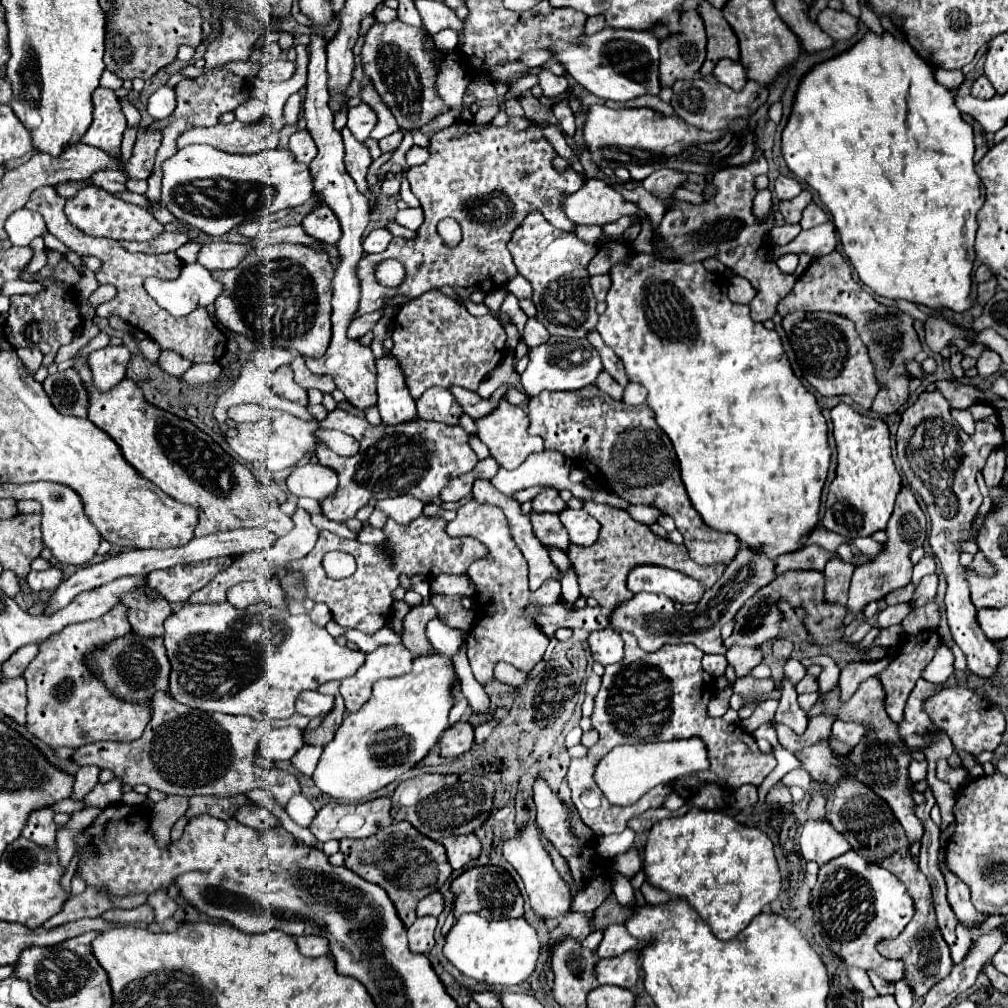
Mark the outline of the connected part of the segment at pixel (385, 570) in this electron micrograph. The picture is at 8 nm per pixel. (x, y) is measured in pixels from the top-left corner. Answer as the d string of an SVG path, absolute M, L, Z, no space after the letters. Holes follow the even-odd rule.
M425 514L417 516L409 524L397 524L395 520L389 518L385 524L385 534L389 536L389 546L393 548L393 554L387 554L381 546L339 538L337 534L323 530L315 548L305 558L293 562L289 566L289 572L299 570L307 578L307 596L313 602L327 604L333 614L333 620L339 626L373 634L391 620L389 616L393 606L391 592L399 586L399 574L411 576L415 572L423 572L425 576L437 576L441 572L467 572L473 560L487 556L487 548L481 542L477 542L475 538L451 538L447 536L445 526L447 526L445 520L429 518ZM331 550L349 552L357 560L357 570L351 578L345 580L327 578L321 560Z

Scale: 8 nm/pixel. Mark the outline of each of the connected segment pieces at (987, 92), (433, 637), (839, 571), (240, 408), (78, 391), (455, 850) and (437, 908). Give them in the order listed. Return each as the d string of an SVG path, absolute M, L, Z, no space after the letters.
M979 76L971 88L971 96L975 98L993 98L995 96L995 90L991 86L991 82L985 78L985 76Z
M439 618L429 620L429 624L425 628L425 634L427 634L427 640L445 656L457 654L457 650L465 644L465 640L463 640L465 632L443 624Z
M833 556L833 560L829 560L829 564L823 570L825 598L829 602L837 602L837 604L847 606L847 590L849 590L853 570L855 570L853 564L843 562L837 556Z
M237 404L227 410L229 418L235 420L237 424L241 422L257 422L263 418L263 406L259 404Z
M75 368L47 376L43 388L61 414L87 418L87 410L89 410L87 390L83 388L83 382L75 372Z
M475 834L447 838L447 840L443 840L443 846L447 850L447 858L449 858L449 864L453 866L453 870L461 870L467 862L479 858L479 854L481 854L481 842Z
M431 892L417 904L417 916L439 916L443 912L443 896L441 892Z

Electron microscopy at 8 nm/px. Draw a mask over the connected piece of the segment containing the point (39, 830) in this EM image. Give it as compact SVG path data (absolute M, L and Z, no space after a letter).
M45 806L45 808L31 812L21 836L27 836L29 840L37 842L39 846L53 848L55 846L55 834L57 834L57 824L55 824L53 816L55 816L53 806Z

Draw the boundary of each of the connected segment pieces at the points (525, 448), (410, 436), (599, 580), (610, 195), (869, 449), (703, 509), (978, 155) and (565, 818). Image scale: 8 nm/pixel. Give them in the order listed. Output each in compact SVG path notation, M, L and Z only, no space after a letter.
M501 400L495 412L491 412L489 416L485 416L481 420L475 420L475 424L479 430L479 440L489 448L491 458L495 458L497 464L505 470L515 470L517 466L521 466L525 462L525 458L529 454L545 450L543 440L539 436L531 436L527 432L527 428L529 428L527 414L519 406L509 404L507 400Z
M339 408L329 412L329 416L319 424L321 428L345 432L361 444L361 450L351 458L341 458L325 446L317 450L319 464L335 470L339 476L337 490L319 500L319 506L329 520L341 524L353 518L355 512L369 504L371 498L383 500L399 494L411 494L423 502L429 502L431 496L439 496L451 478L473 470L477 464L477 456L469 446L469 434L461 426L447 426L427 420L405 422L399 426L371 426L365 418L351 416Z
M585 500L583 502L583 510L589 512L599 524L601 524L601 532L599 532L599 540L589 546L575 546L571 544L567 550L567 556L579 576L579 588L583 596L591 596L599 602L599 606L615 610L623 600L631 600L633 592L627 590L627 572L631 568L635 568L637 564L651 564L651 566L663 566L669 570L679 570L695 580L699 580L703 584L703 588L711 588L725 570L725 564L695 564L685 546L673 544L665 538L659 538L657 534L651 532L649 526L635 522L627 510L609 506L609 504L597 504L593 500Z
M591 178L583 188L563 200L563 210L567 218L575 224L609 224L621 216L635 216L639 208L625 200L621 192L611 188L599 178Z
M839 404L831 410L833 436L839 452L837 478L829 488L827 510L821 520L825 530L855 538L873 536L877 530L885 530L893 512L895 496L901 488L901 476L895 470L891 458L889 428L883 420L861 416L851 406Z
M629 254L625 260L629 264L621 262L611 268L611 290L607 294L607 310L599 316L597 332L605 340L607 346L615 350L615 354L623 360L625 370L629 374L631 382L643 384L649 390L647 404L653 408L659 428L669 436L673 442L673 448L677 452L679 468L681 468L681 480L687 488L689 500L695 506L697 512L701 512L703 522L719 532L729 532L739 538L741 544L745 544L751 550L759 550L767 554L771 560L775 560L781 554L795 552L803 548L803 540L817 528L819 524L819 506L821 506L821 492L829 474L831 464L831 450L827 444L827 422L821 414L821 408L811 392L805 390L805 386L799 382L799 378L793 374L791 364L785 356L785 350L781 346L781 338L775 330L763 328L761 322L753 322L749 316L749 306L745 304L733 304L727 298L727 278L717 278L717 274L707 274L703 264L679 264L679 262L661 262L655 260L651 254Z
M963 114L963 118L975 128L975 160L981 160L987 152L987 146L985 146L985 138L983 138L983 132L981 132L981 126L967 114Z
M537 778L535 780L535 786L533 786L533 800L535 800L535 806L537 806L537 824L539 828L543 830L543 834L547 836L547 840L559 850L559 854L565 858L571 874L573 874L573 880L575 880L575 886L577 890L583 888L587 882L595 880L595 878L609 878L619 872L619 874L625 874L627 880L631 880L637 872L643 870L643 862L641 862L641 856L639 856L639 850L637 846L633 844L627 852L623 854L617 854L613 858L601 858L595 850L595 846L591 844L583 844L579 840L579 836L575 834L573 826L571 826L571 818L573 818L573 812L565 806L565 802L559 798L559 794L555 790L551 790L547 786L547 782L543 778Z

